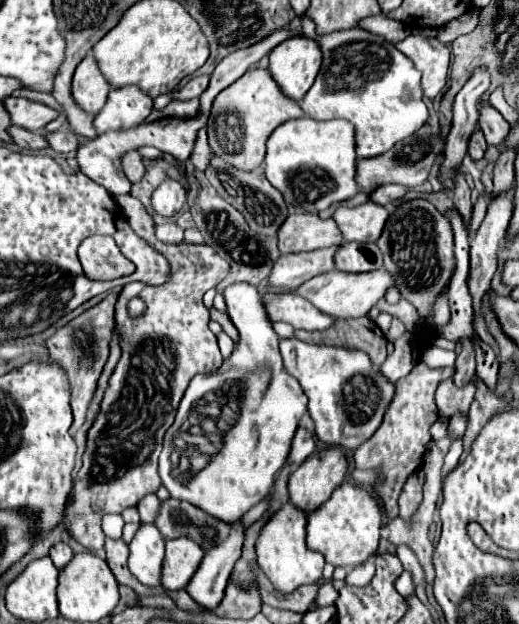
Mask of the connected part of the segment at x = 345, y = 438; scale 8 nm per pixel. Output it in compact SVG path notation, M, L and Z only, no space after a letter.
M291 337L281 341L281 355L287 373L301 383L309 397L307 411L315 423L315 435L319 441L355 451L377 431L385 407L393 399L395 385L379 373L379 367L375 367L363 351L303 343Z

